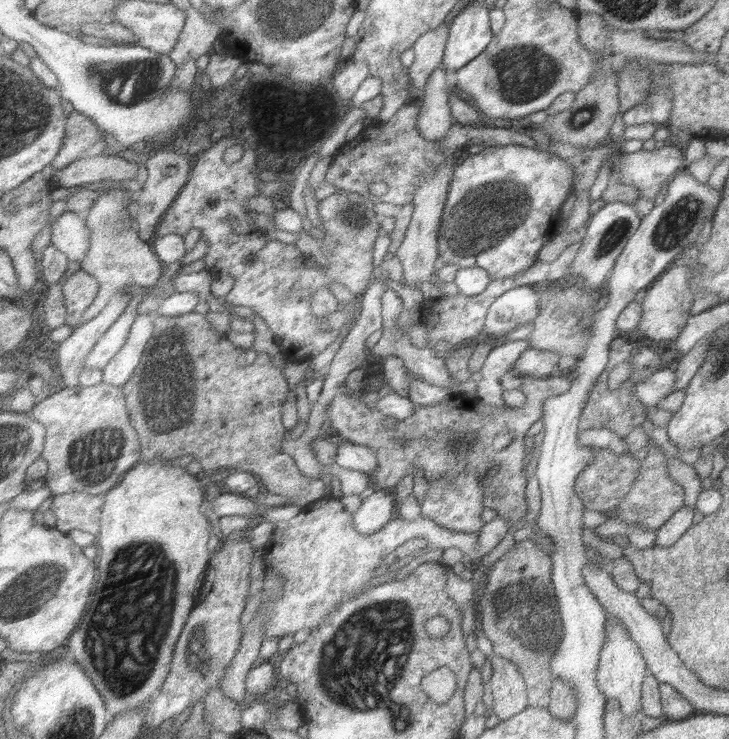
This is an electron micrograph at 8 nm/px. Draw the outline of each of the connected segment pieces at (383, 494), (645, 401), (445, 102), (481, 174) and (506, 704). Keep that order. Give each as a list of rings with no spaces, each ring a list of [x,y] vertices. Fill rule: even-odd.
[[[375,490],[369,498],[365,498],[361,510],[353,516],[355,528],[361,536],[371,536],[373,532],[381,532],[393,518],[397,518],[397,496],[389,490]]]
[[[663,366],[663,370],[659,368],[647,380],[635,384],[633,390],[645,408],[649,408],[649,406],[655,408],[665,396],[669,396],[673,392],[673,386],[675,386],[675,372],[673,372],[673,368]]]
[[[437,68],[431,74],[425,90],[423,104],[423,120],[417,122],[417,130],[421,136],[433,144],[439,144],[447,138],[447,134],[457,126],[457,118],[451,112],[451,90],[449,90],[449,72],[445,68]]]
[[[501,146],[485,148],[481,154],[463,156],[451,182],[447,208],[441,226],[441,264],[457,264],[463,268],[485,268],[493,282],[517,276],[531,270],[539,262],[539,254],[545,244],[561,234],[563,204],[575,194],[577,168],[565,158],[551,154],[549,150],[535,150],[525,146]]]
[[[491,654],[489,666],[495,670],[491,680],[491,692],[497,718],[509,720],[525,712],[529,708],[529,690],[519,664],[509,658]]]

